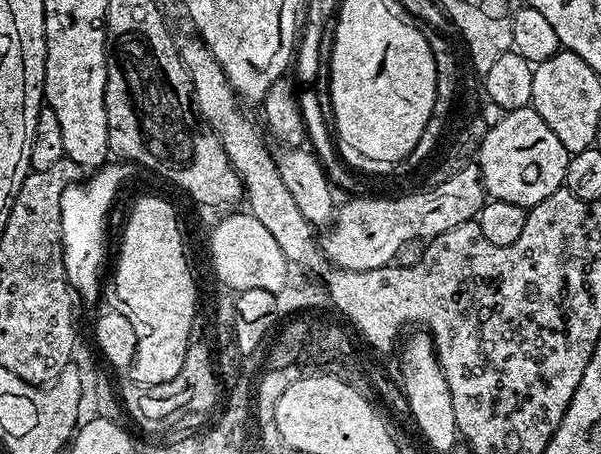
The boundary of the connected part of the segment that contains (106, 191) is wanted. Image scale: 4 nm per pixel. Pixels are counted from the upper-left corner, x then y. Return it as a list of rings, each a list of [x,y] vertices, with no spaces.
[[[109,161],[86,180],[67,187],[61,195],[62,257],[67,281],[87,307],[95,306],[101,295],[100,269],[105,257],[106,219],[123,183],[132,177],[132,170],[130,162]]]

